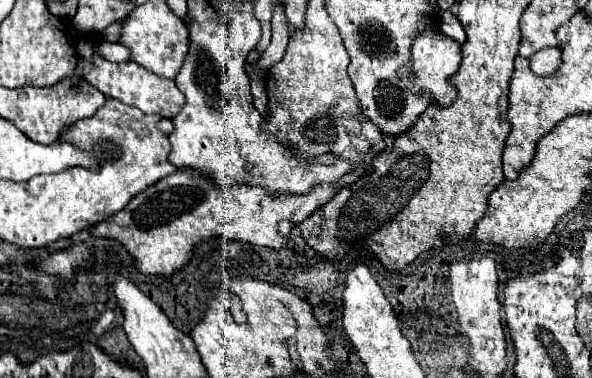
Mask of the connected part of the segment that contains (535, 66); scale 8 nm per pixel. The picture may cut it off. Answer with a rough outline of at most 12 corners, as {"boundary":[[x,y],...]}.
{"boundary":[[540,49],[530,57],[536,75],[554,75],[560,49]]}

